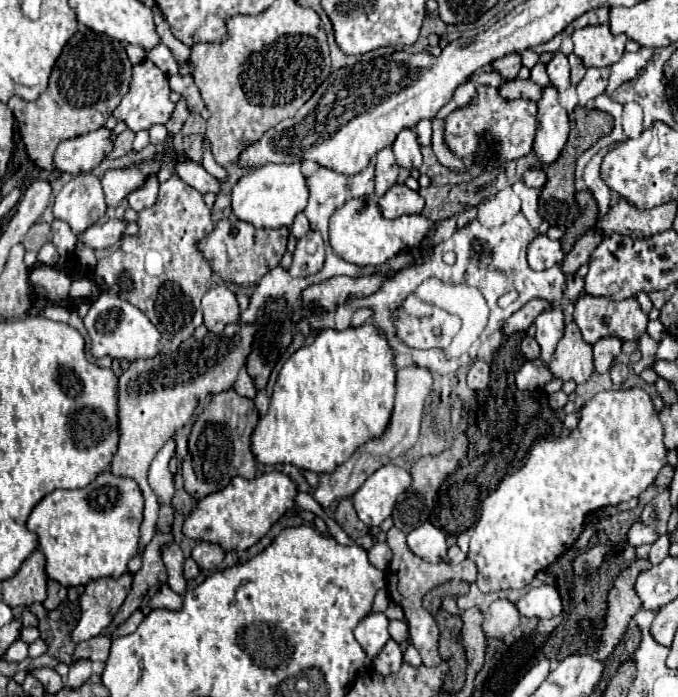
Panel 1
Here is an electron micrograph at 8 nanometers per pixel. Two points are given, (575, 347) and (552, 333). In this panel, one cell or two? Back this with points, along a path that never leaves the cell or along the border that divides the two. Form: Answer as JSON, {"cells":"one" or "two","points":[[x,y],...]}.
{"cells":"two","points":[[546,365],[550,364],[554,351],[560,339],[564,336],[565,324]]}

